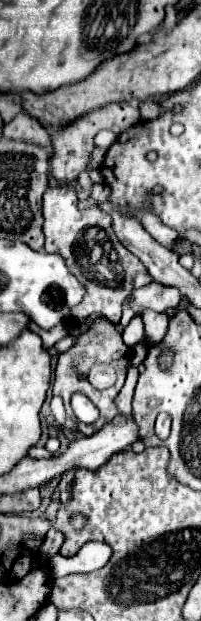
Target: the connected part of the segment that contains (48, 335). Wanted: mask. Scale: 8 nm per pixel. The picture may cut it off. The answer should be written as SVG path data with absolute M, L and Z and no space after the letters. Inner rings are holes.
M29 322L29 330L33 330L35 334L39 334L41 336L41 340L43 340L43 346L49 350L55 342L59 342L65 334L67 334L67 328L63 326L63 324L59 324L59 326L55 326L53 330L41 330L39 326L35 326L33 322Z

